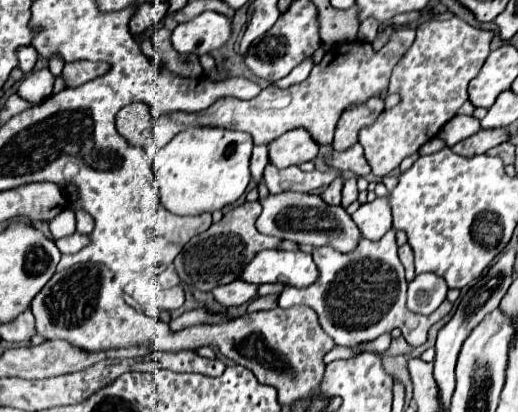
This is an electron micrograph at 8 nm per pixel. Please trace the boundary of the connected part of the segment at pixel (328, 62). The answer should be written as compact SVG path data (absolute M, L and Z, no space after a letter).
M401 26L397 34L379 52L373 52L371 44L363 44L363 42L335 46L325 52L325 56L321 58L319 64L315 64L315 68L311 70L305 82L295 84L287 90L281 90L271 84L265 90L261 90L257 98L251 98L251 100L225 96L201 112L185 114L177 110L177 112L163 114L159 118L153 118L151 122L153 138L159 138L159 148L161 148L173 136L187 130L189 126L223 126L231 130L249 132L255 144L269 144L277 136L285 134L287 130L303 126L313 134L315 142L331 144L333 130L337 126L337 120L345 112L345 108L353 104L363 104L373 96L387 96L391 70L411 48L413 40L415 40L415 30Z

